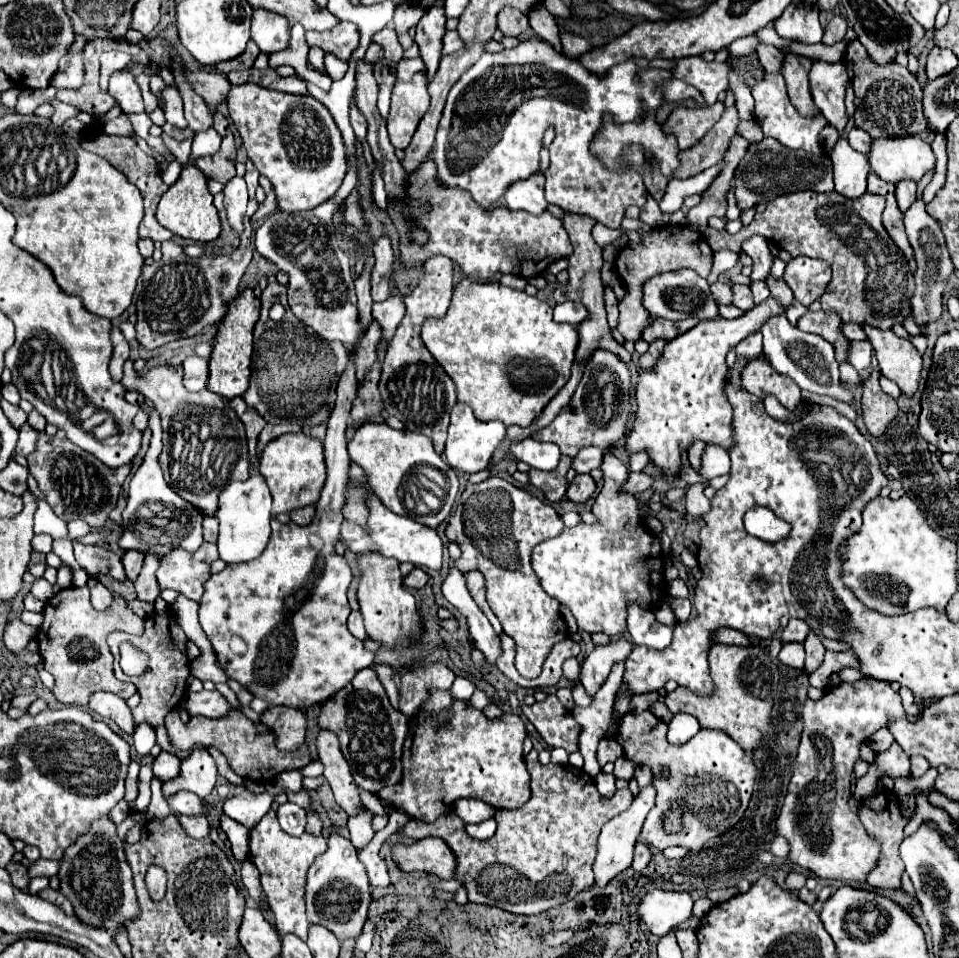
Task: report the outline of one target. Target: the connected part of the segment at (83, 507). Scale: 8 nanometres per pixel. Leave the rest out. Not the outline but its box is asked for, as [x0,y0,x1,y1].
[27,433,131,529]

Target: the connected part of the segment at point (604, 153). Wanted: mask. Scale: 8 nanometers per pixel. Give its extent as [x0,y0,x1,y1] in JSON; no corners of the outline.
[591,111,681,181]

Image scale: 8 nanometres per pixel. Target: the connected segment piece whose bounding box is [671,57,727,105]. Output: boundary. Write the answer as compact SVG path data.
M703 57L677 59L671 73L675 79L697 87L707 105L713 105L717 95L727 89L727 65L709 65Z

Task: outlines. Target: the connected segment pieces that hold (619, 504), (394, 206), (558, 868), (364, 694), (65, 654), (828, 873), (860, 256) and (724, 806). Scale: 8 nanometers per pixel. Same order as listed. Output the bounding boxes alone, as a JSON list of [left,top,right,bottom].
[[531,455,663,637],[387,153,573,281],[397,749,633,915],[319,669,409,793],[37,587,143,707],[777,677,905,881],[705,191,915,329],[615,711,755,851]]

